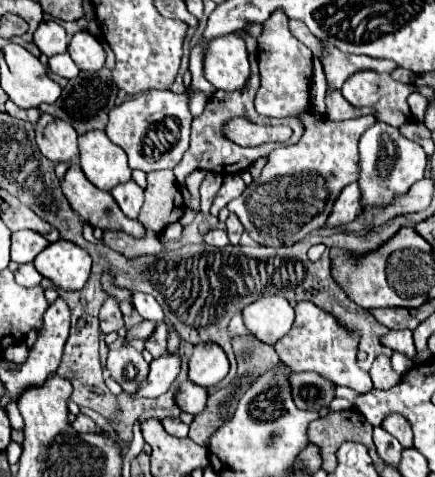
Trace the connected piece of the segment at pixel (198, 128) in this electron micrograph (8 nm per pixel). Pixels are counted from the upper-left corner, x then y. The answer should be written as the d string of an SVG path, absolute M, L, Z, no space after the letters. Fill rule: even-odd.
M254 56L250 58L250 64L252 64L252 78L250 78L250 82L248 82L248 86L246 86L244 92L230 92L230 94L228 94L228 92L216 92L216 94L208 100L208 104L206 104L202 116L194 118L194 122L192 122L192 134L190 134L190 148L184 152L184 158L180 160L180 164L174 168L174 176L176 176L176 180L178 180L180 184L182 184L184 178L186 178L192 170L196 170L196 168L210 170L210 172L218 172L218 174L236 174L236 172L242 172L242 170L250 168L258 158L268 156L270 150L274 150L278 145L284 145L279 143L267 143L255 147L242 147L232 144L232 140L228 140L228 138L224 136L224 126L232 120L232 110L242 110L240 116L246 116L246 118L250 118L250 120L256 122L256 124L272 124L272 126L284 124L284 126L290 126L290 128L292 128L292 138L286 142L287 145L296 144L296 142L300 140L304 128L302 128L302 124L300 124L296 118L272 118L272 120L270 120L270 118L258 116L258 112L254 110L252 100L254 100L256 80L258 80L258 64L256 64L256 58L254 58Z

